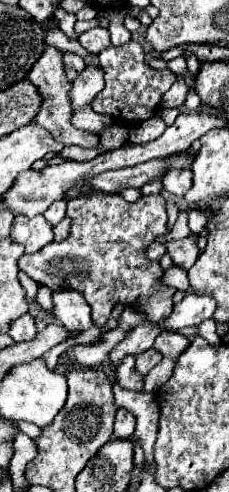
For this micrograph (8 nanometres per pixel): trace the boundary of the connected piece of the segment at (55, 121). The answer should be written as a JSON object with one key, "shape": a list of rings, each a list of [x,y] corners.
{"shape":[[[46,46],[42,56],[38,58],[38,64],[34,64],[34,68],[30,68],[30,76],[28,80],[38,86],[40,94],[44,96],[44,102],[42,102],[42,108],[40,108],[40,114],[38,114],[38,124],[42,128],[46,128],[56,142],[64,144],[64,146],[82,146],[82,148],[98,148],[100,146],[100,136],[98,134],[90,134],[90,132],[82,132],[82,130],[76,130],[74,126],[70,126],[70,102],[68,102],[68,92],[70,92],[70,84],[66,82],[64,78],[64,66],[62,66],[62,56],[64,52],[60,48],[54,48],[54,46]]]}

